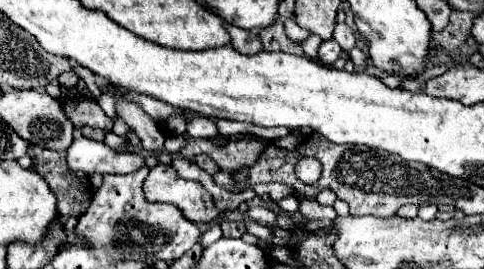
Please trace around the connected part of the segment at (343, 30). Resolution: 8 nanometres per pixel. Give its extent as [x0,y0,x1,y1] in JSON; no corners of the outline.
[333,24,355,52]

